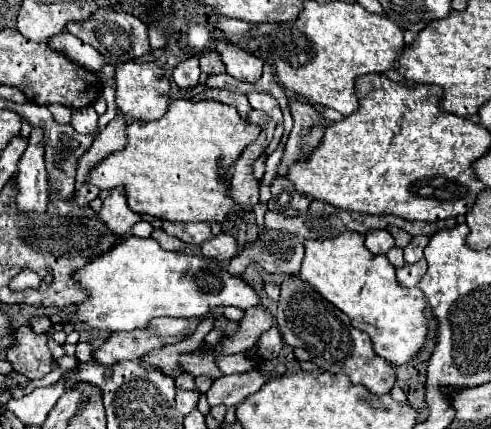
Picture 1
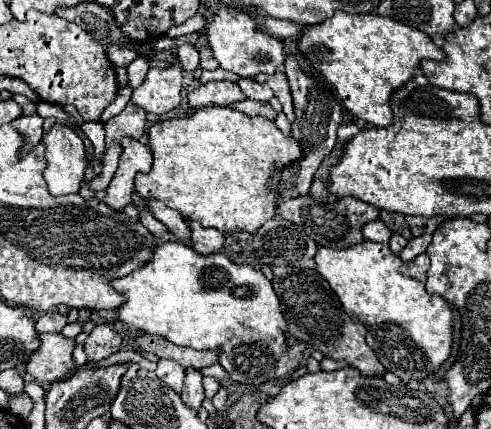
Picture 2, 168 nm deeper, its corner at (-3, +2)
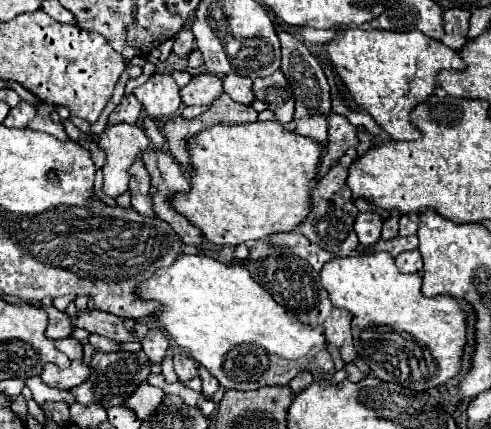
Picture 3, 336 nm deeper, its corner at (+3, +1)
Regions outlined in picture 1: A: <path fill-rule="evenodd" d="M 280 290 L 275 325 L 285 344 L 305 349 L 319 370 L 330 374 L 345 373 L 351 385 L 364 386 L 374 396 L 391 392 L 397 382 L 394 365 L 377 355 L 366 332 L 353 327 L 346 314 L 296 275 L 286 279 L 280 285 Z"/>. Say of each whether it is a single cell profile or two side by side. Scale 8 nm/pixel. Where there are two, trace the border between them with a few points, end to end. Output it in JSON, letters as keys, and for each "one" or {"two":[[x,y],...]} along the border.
{"A":"one"}

